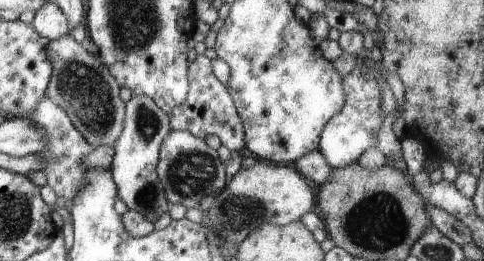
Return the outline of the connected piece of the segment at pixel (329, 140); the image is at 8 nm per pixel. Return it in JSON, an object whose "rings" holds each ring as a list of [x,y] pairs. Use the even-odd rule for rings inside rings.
{"rings":[[[358,70],[353,71],[343,79],[346,92],[346,103],[343,108],[329,119],[318,138],[318,151],[325,157],[332,168],[344,167],[355,162],[360,154],[367,149],[377,147],[377,133],[381,128],[381,90],[378,80],[363,78]]]}

